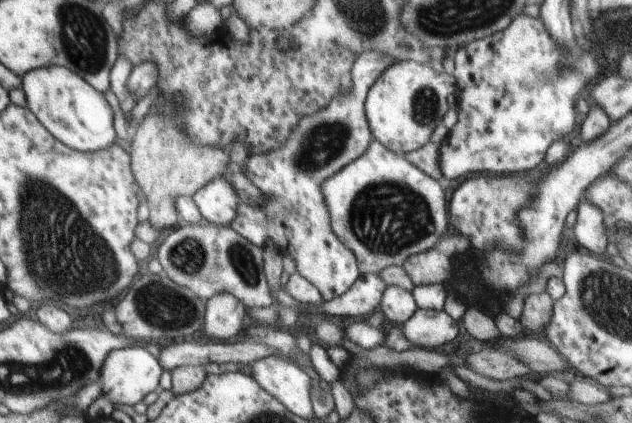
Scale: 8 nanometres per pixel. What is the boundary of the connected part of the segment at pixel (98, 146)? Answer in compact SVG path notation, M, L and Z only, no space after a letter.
M46 66L38 68L22 77L27 107L54 137L84 153L109 148L114 144L114 111L104 95L81 74L66 66Z

